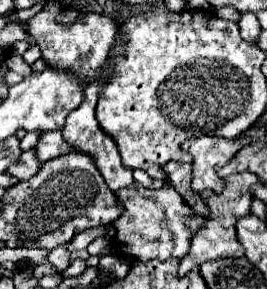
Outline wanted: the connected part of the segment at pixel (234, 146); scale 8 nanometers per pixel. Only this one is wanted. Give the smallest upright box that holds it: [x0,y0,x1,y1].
[187,134,251,192]

